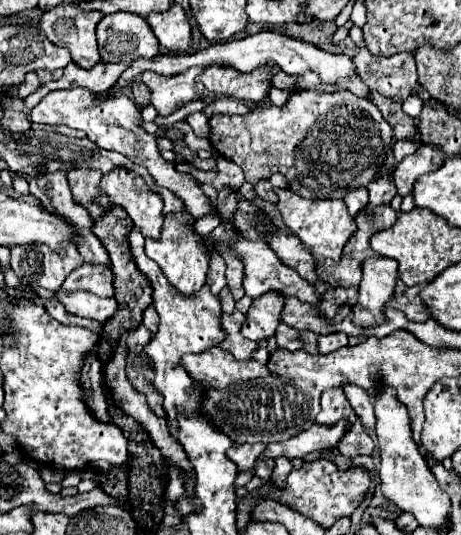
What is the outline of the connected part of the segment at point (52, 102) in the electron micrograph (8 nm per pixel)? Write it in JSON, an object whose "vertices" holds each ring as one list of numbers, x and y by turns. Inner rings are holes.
{"vertices":[[73,88,73,90,55,90,49,92,33,110,31,110,31,122,41,122,41,124,65,124,69,128,77,128,87,132,87,138,93,140,99,148,103,150,115,150,125,154,129,160,135,164,141,164,149,170,149,174,155,178,157,186,165,186,171,192,175,192,187,206,187,210,199,218,205,214,215,214,215,206,207,200,203,190,189,178,189,174,177,172,173,162,167,162,155,144,155,136,147,134,141,128,141,108,131,102,127,96,115,96,107,98,107,102,97,102,95,94,83,88]]}

